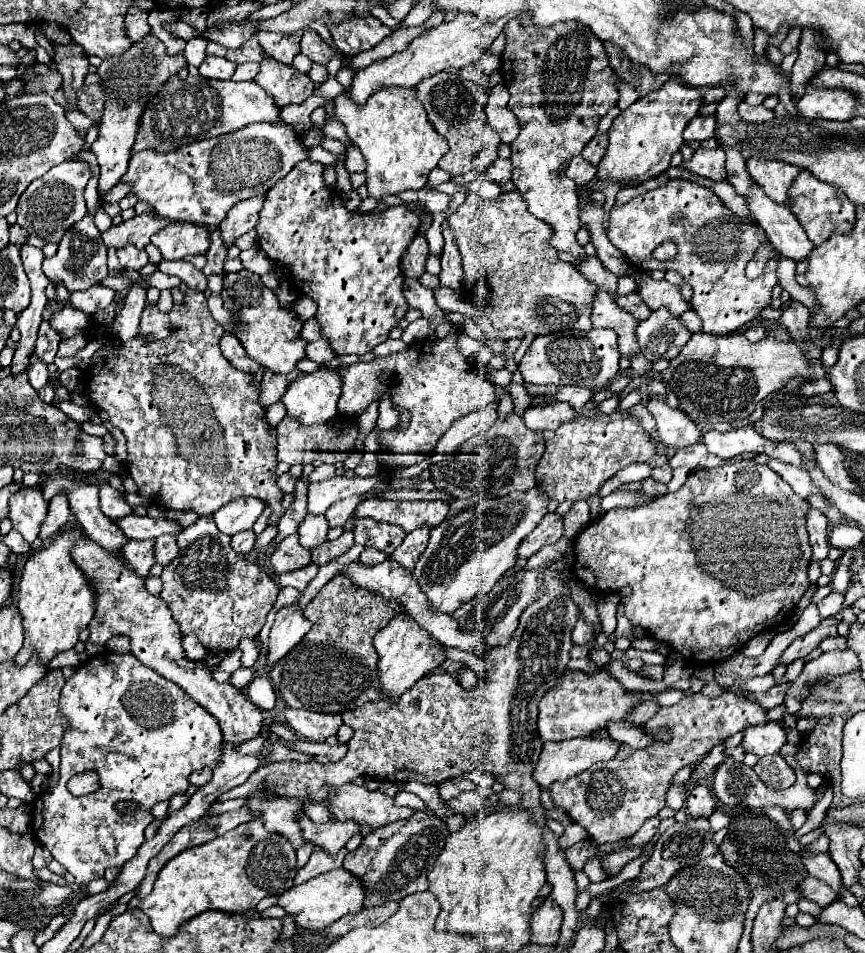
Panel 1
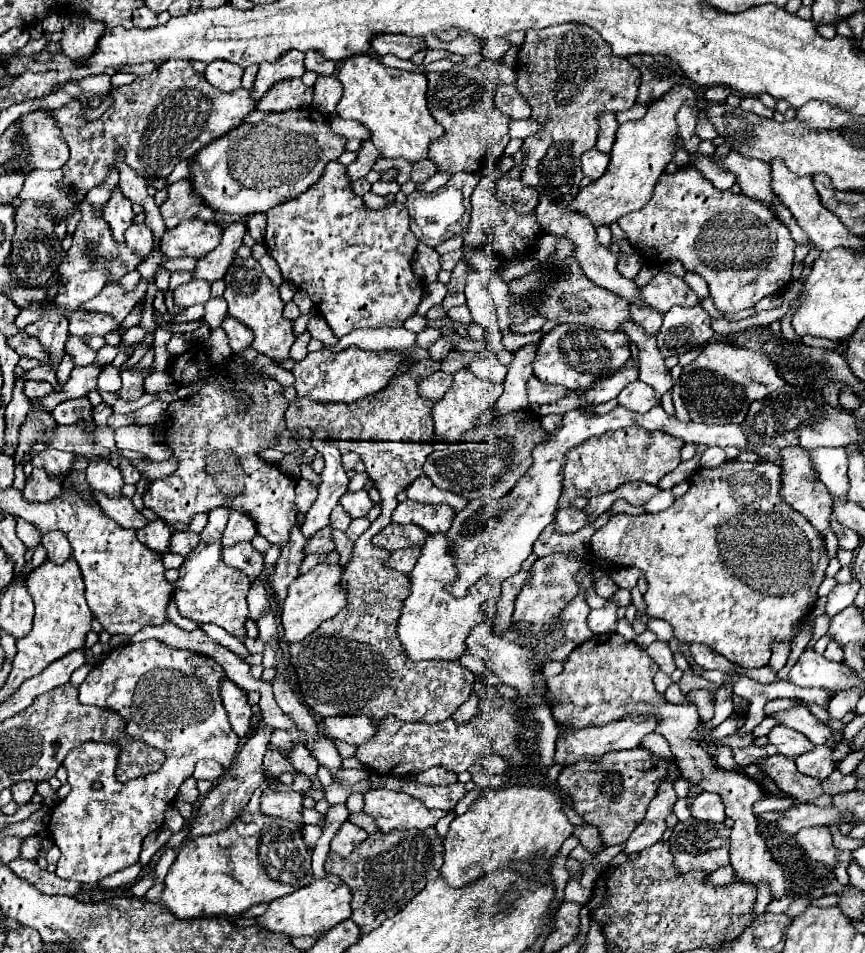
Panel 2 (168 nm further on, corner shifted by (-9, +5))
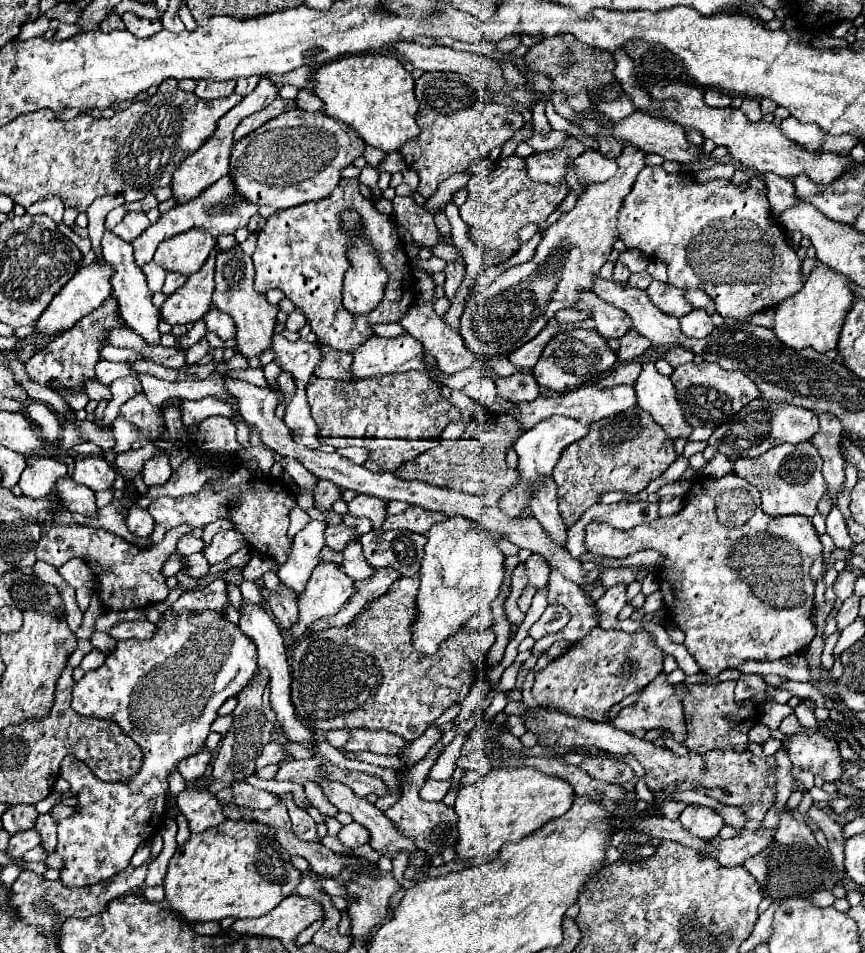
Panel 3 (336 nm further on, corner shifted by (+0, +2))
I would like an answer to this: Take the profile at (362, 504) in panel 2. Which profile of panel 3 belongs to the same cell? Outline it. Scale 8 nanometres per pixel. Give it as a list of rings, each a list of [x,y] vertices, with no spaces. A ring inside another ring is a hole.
[[[358,495],[354,501],[350,501],[350,515],[358,515],[358,517],[368,517],[372,519],[374,527],[380,529],[384,519],[386,519],[386,509],[388,509],[388,503],[378,499],[378,497],[370,497],[370,495]]]

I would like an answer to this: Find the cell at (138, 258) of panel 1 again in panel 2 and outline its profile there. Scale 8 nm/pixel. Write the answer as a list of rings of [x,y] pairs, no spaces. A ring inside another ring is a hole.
[[[137,224],[137,226],[131,226],[127,232],[125,232],[125,244],[137,254],[141,256],[143,260],[147,260],[153,252],[153,234],[151,230],[145,226],[145,224]]]

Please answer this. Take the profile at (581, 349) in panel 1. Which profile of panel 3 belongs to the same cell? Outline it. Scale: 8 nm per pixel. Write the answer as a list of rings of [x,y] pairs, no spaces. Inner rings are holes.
[[[564,329],[546,345],[540,361],[534,367],[534,379],[540,387],[566,393],[594,381],[598,375],[612,369],[614,363],[616,353],[606,347],[606,339],[600,337],[596,329]]]

